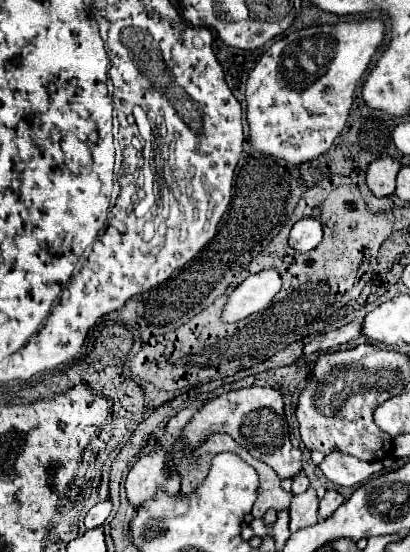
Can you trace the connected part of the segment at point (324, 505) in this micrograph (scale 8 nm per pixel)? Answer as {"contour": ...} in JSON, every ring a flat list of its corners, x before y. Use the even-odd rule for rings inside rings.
{"contour":[[326,490,324,498,320,500,320,510,318,510,320,520,324,520,326,516,332,516,342,502,344,502,344,496,342,494,338,494,336,490]]}

